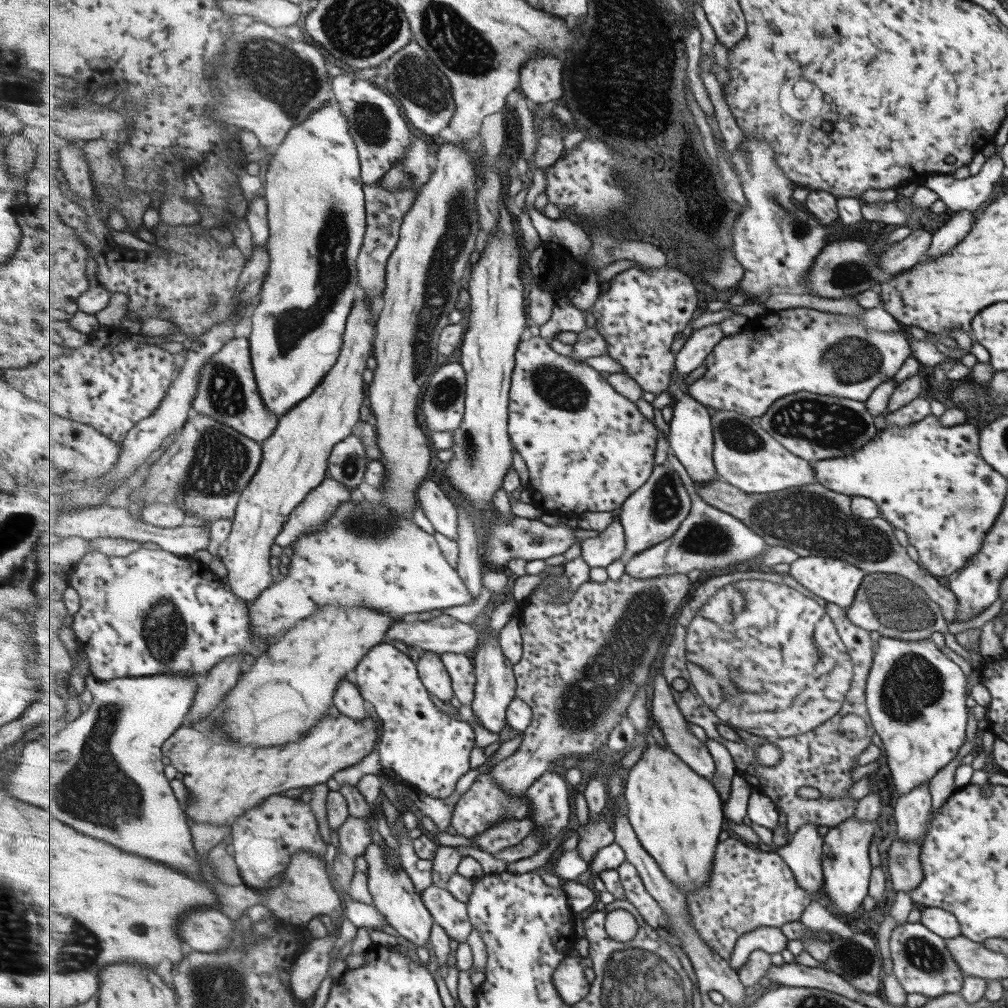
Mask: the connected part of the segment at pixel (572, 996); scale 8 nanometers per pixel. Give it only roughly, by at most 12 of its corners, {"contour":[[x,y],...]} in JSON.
{"contour":[[567,956],[555,969],[559,995],[573,1007],[590,994],[582,956]]}

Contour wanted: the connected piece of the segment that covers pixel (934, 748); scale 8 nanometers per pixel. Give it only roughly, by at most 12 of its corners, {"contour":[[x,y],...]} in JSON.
{"contour":[[880,636],[866,710],[898,795],[955,758],[966,680]]}

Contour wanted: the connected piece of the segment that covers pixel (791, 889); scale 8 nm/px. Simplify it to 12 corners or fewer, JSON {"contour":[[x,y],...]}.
{"contour":[[719,842],[713,876],[686,895],[719,955],[811,901],[783,856]]}

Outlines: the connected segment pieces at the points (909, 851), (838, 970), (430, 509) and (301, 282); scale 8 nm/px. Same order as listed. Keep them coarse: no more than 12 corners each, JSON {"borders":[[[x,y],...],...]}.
{"borders":[[[917,841],[891,843],[887,878],[909,892],[923,878]],[[874,937],[828,939],[819,968],[865,995],[881,987],[883,963]],[[423,481],[418,500],[436,532],[457,541],[459,512],[445,490]],[[337,100],[266,172],[249,340],[281,418],[338,362],[365,185]]]}

